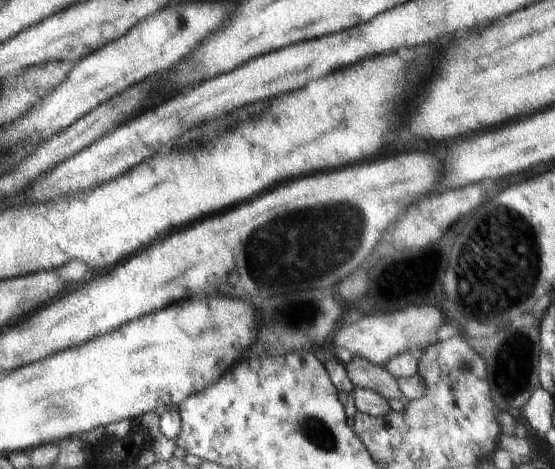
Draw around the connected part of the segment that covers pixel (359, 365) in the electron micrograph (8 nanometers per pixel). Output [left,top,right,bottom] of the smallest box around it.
[345,355,405,402]

